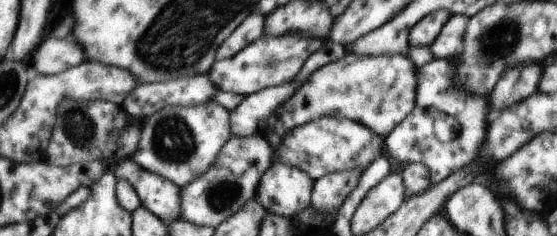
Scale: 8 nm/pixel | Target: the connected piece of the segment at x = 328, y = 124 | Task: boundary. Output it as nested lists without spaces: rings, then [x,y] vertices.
[[[319,117],[289,131],[283,137],[281,145],[272,149],[272,157],[275,162],[307,173],[315,181],[334,172],[353,169],[363,172],[381,156],[383,146],[383,138],[357,121],[345,117]]]

